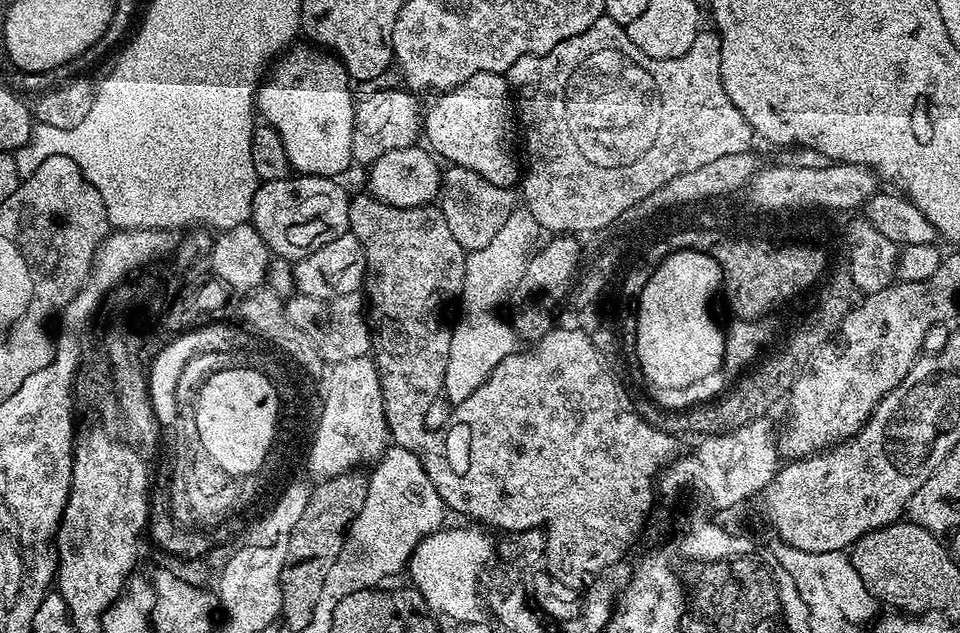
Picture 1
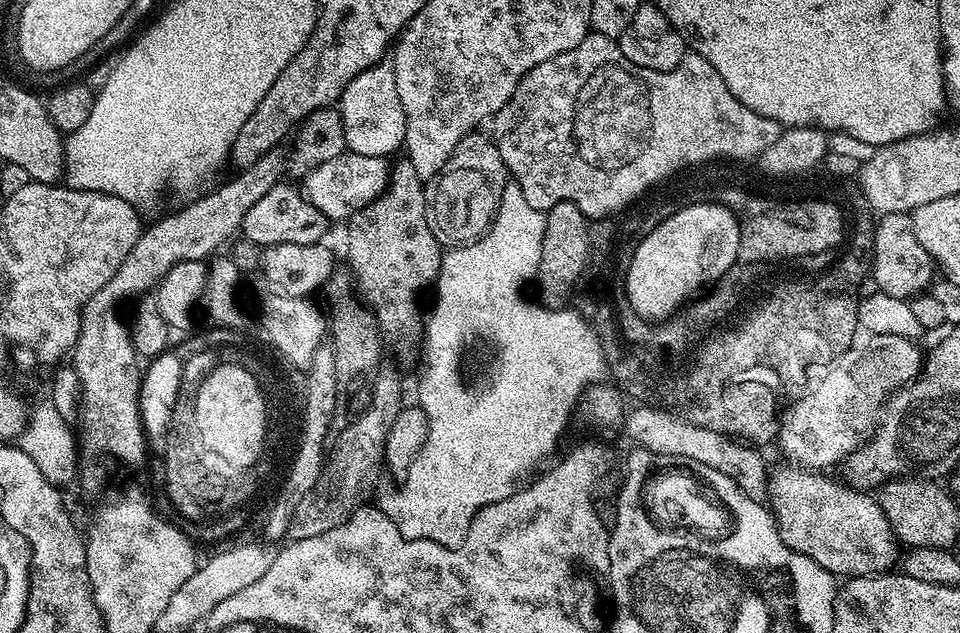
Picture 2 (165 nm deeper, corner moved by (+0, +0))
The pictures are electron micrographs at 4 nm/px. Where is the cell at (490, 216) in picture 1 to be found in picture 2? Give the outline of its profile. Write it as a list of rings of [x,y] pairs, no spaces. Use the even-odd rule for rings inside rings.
[[[475,131],[460,139],[426,196],[430,230],[436,241],[448,250],[479,240],[492,227],[504,193],[506,169],[502,158],[495,143],[487,135],[480,135]]]

